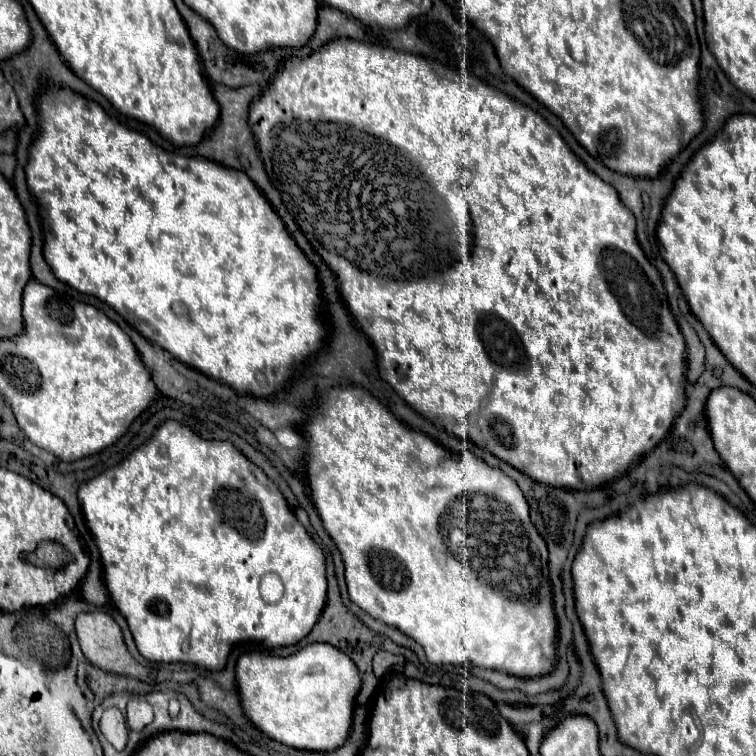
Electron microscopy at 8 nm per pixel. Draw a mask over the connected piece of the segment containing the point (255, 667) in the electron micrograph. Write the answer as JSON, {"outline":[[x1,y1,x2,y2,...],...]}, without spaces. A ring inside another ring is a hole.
{"outline":[[310,644,286,658,250,652,238,658,236,680,238,680,242,708,248,720,256,728,260,728,266,736,286,746,292,746,298,750,314,750,314,752,332,752,334,748,340,748,348,740,348,734,352,728,354,700,362,686,362,678,360,678,358,666,338,648,330,644]]}

